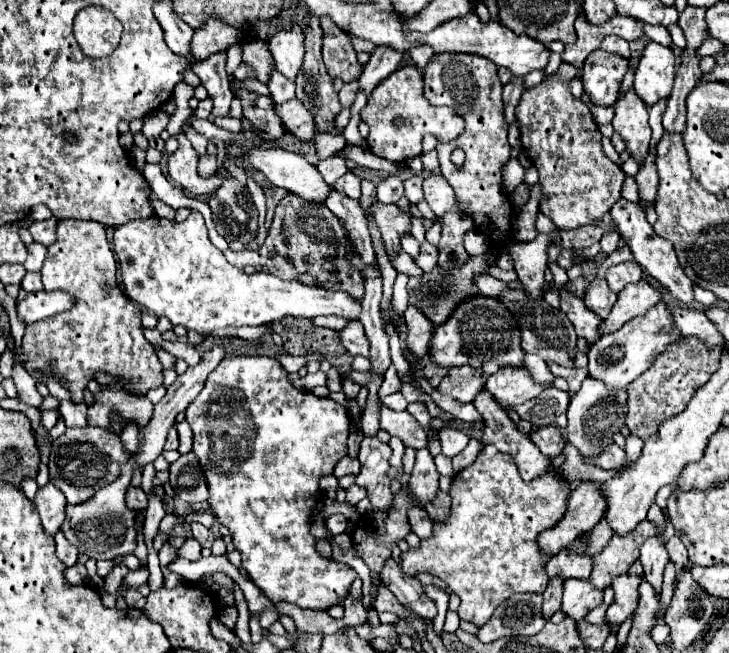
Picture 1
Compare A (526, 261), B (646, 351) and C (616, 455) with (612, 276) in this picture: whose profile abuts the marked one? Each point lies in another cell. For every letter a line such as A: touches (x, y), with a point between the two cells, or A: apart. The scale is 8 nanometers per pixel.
A: apart
B: apart
C: apart

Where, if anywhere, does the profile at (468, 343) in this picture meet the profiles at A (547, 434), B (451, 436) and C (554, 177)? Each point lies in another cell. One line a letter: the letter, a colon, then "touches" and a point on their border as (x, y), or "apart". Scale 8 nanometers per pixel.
A: apart
B: apart
C: apart

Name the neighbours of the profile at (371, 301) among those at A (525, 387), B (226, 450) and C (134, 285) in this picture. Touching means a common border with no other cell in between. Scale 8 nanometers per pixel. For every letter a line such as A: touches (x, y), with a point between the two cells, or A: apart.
A: apart
B: apart
C: touches (362, 309)

